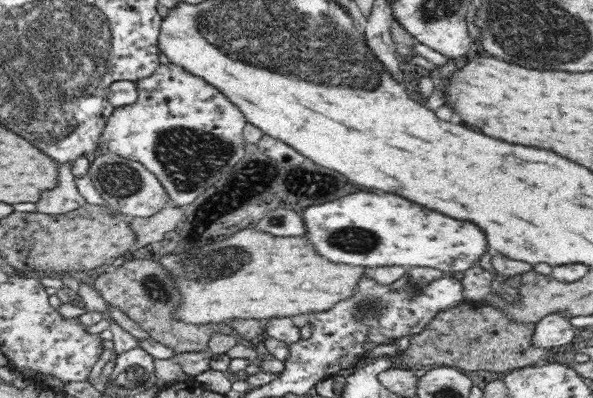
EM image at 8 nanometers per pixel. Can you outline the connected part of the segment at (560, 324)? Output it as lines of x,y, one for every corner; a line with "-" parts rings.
558,310
539,319
535,325
533,343
535,347
558,350
571,346
575,335
570,318

